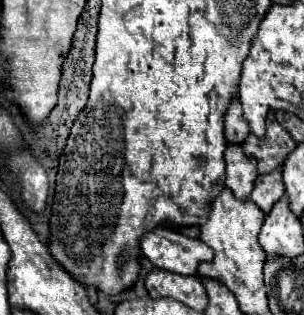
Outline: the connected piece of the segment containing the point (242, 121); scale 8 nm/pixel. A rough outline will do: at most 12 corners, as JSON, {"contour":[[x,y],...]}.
{"contour":[[238,96],[226,110],[226,140],[242,144],[250,128]]}

